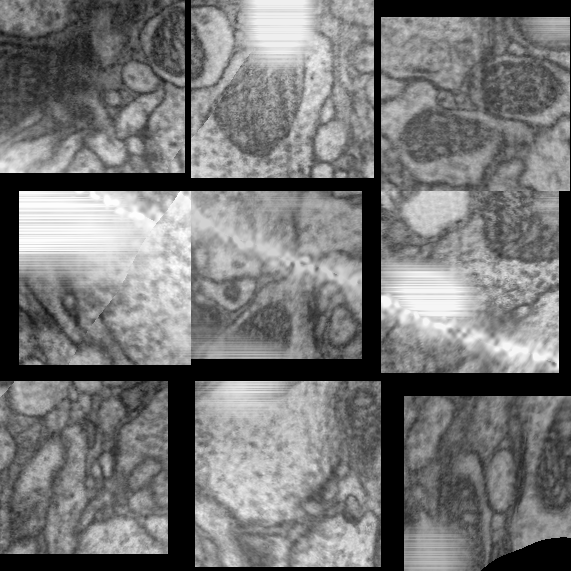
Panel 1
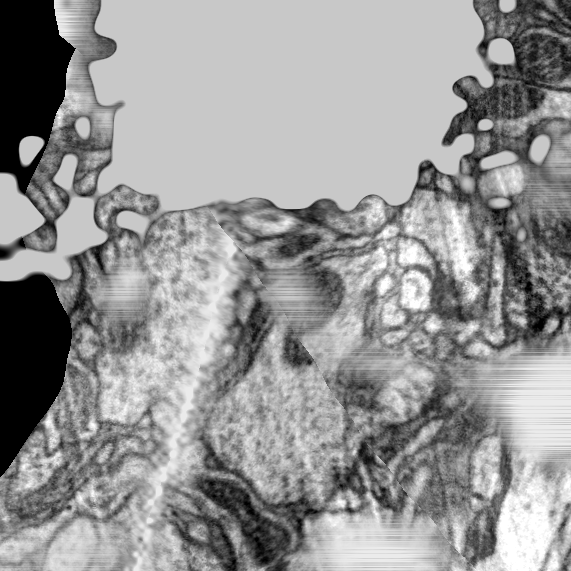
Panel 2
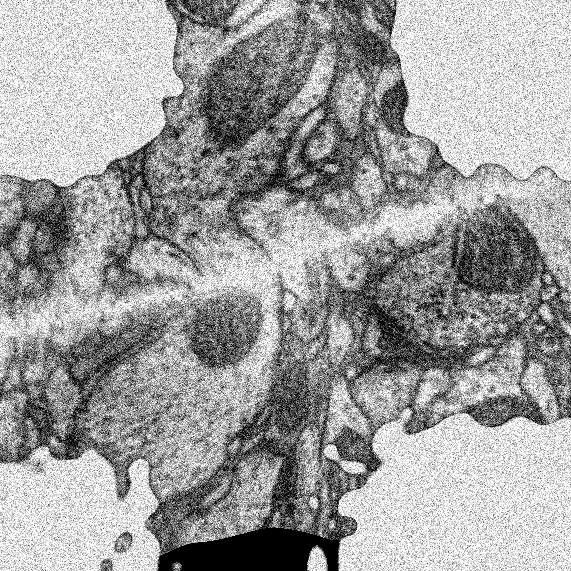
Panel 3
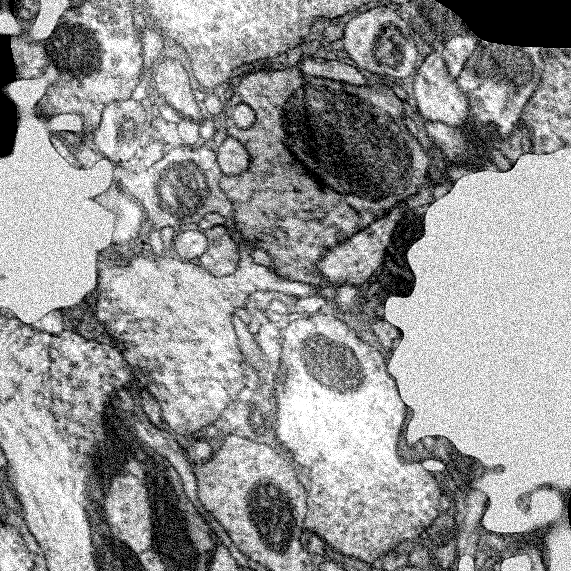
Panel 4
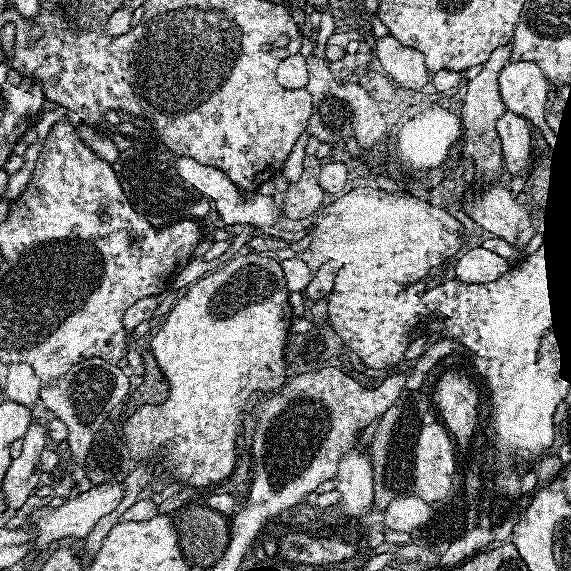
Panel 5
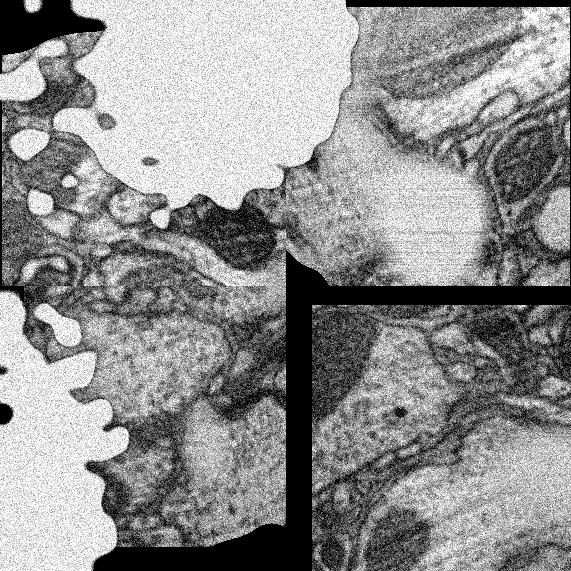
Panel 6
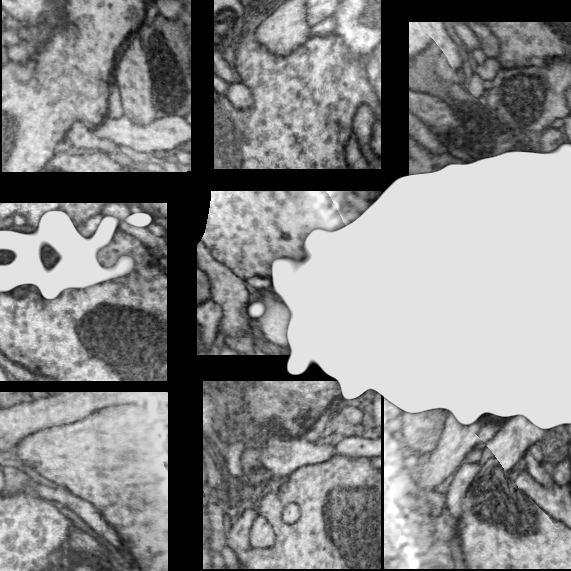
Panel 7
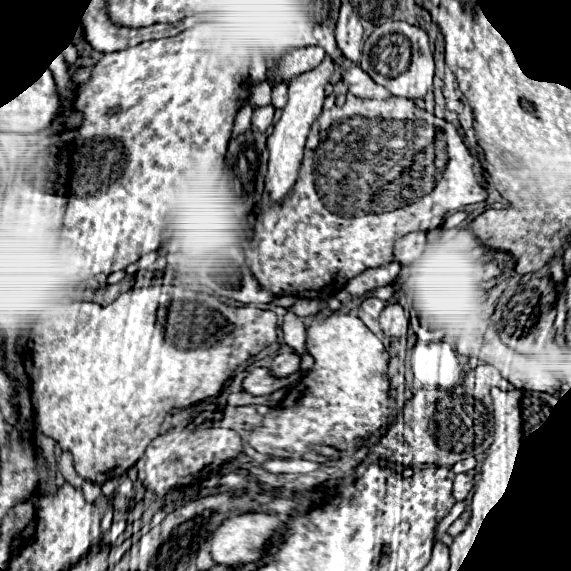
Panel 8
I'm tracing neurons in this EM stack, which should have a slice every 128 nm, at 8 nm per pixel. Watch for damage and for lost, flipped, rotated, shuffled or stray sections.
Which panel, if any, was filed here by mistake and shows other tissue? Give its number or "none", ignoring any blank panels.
none

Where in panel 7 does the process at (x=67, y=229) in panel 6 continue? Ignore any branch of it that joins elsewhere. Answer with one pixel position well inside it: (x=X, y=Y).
(x=322, y=0)

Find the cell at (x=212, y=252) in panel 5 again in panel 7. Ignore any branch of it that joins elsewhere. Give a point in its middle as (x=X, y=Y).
(x=535, y=471)

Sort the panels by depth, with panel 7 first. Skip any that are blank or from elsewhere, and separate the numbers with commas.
7, 5, 4, 6, 8, 2, 1, 3

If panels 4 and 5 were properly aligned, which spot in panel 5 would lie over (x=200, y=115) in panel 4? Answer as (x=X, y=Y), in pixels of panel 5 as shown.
(x=325, y=49)

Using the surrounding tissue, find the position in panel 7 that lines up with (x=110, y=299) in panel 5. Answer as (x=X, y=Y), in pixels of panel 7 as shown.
(x=73, y=367)

